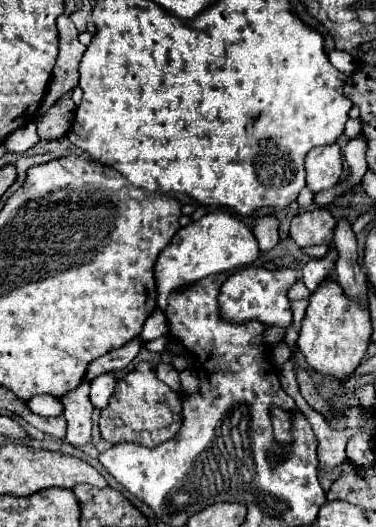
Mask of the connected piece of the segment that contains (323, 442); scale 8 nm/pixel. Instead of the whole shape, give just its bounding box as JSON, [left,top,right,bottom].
[302,405,350,471]

